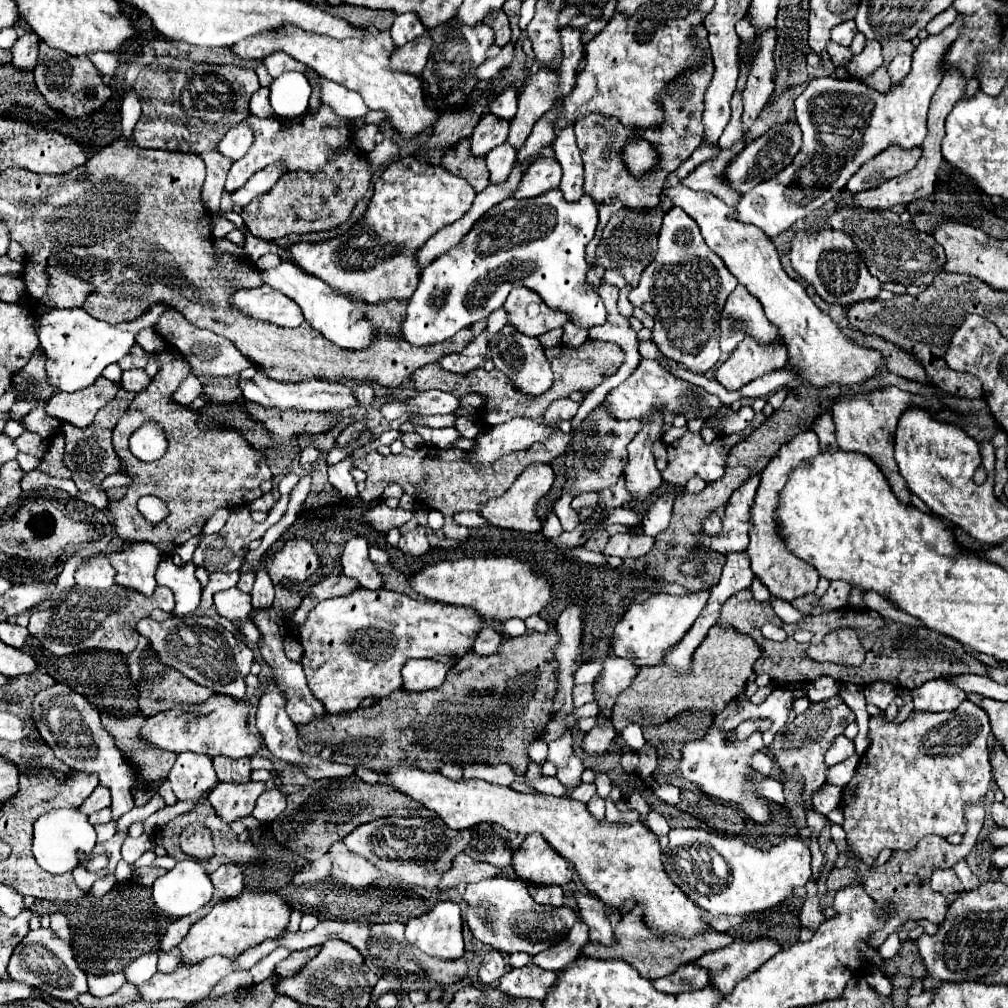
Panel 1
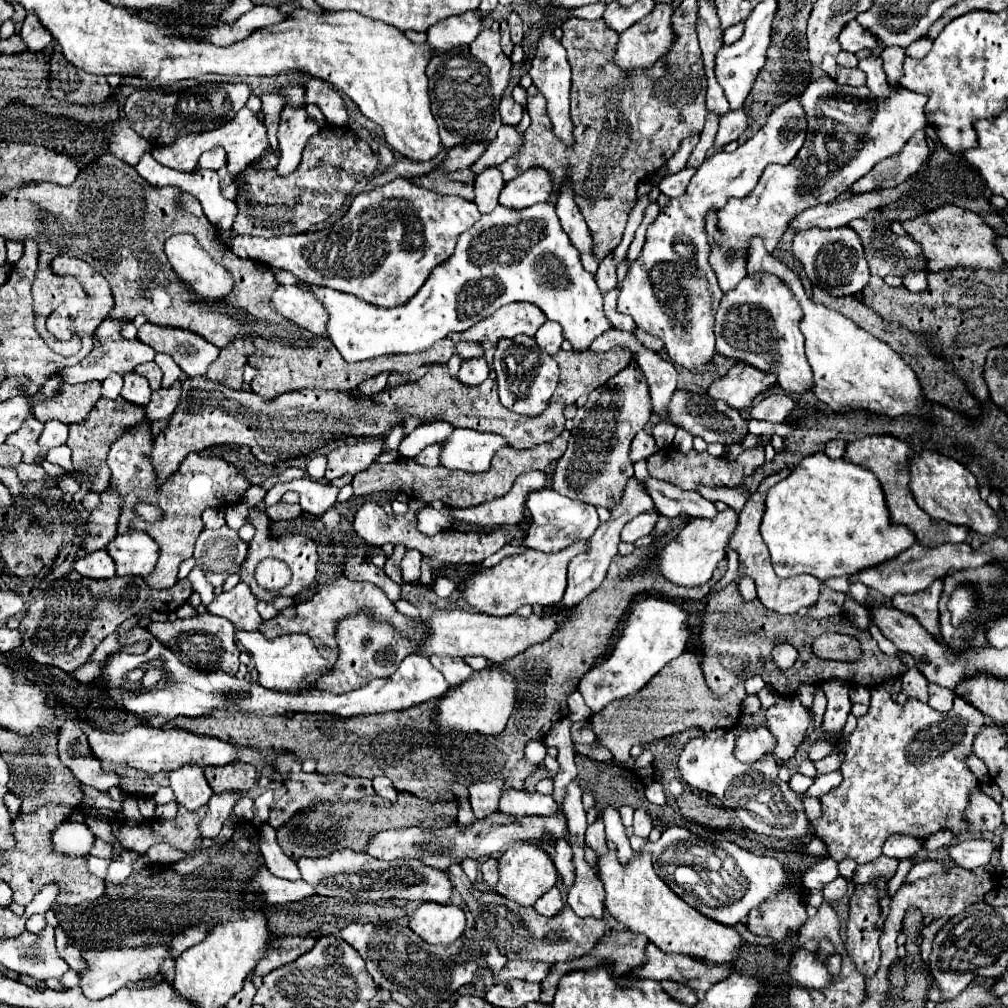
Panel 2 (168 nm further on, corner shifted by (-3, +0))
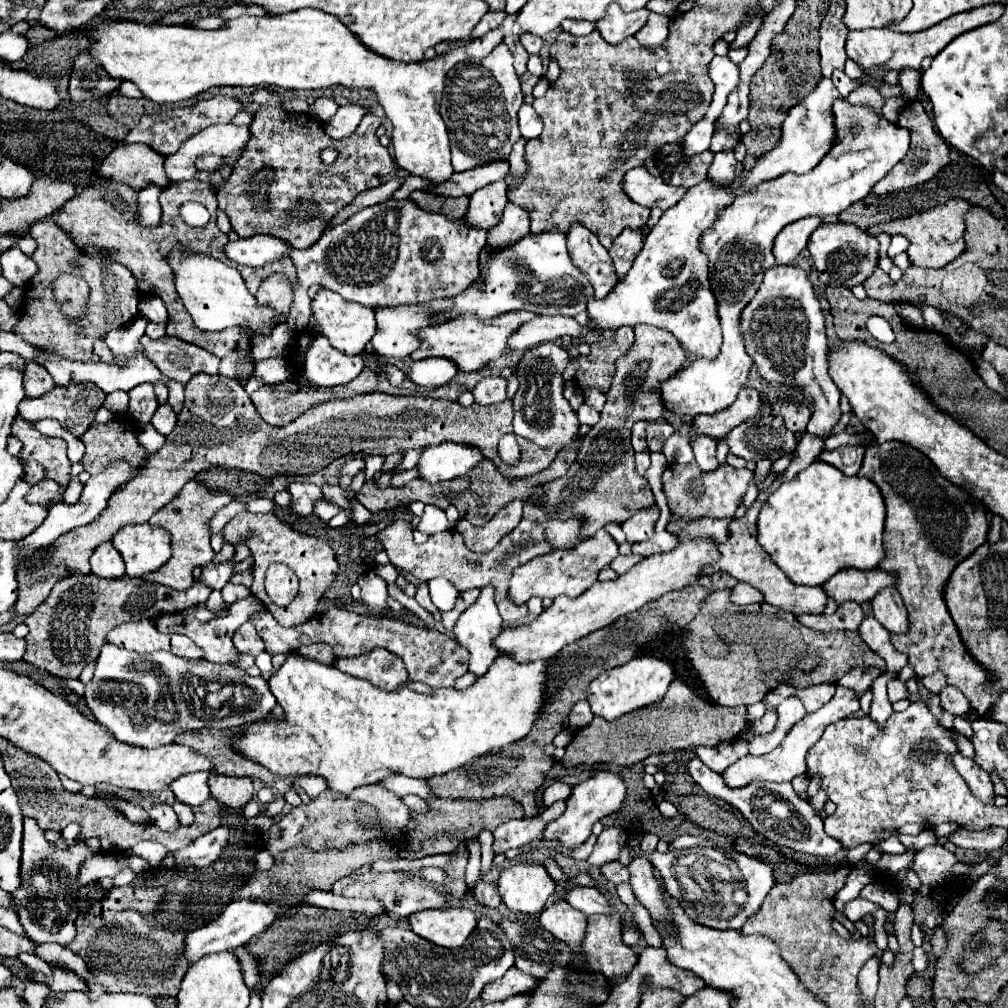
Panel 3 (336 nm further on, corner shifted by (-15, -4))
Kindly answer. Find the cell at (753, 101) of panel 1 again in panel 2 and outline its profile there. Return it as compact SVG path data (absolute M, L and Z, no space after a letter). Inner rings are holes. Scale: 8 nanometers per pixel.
M740 106L738 110L724 114L724 118L720 120L720 130L716 134L714 146L724 146L732 140L738 140L738 136L746 132L748 124L750 124L750 112L746 106Z

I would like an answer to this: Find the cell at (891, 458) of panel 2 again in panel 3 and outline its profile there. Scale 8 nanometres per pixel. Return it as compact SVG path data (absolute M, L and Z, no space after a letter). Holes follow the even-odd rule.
M902 442L870 446L858 474L872 480L884 496L886 554L878 568L896 576L896 588L908 610L910 630L906 634L890 634L890 642L898 652L908 656L918 678L944 672L946 682L968 698L970 710L976 716L982 716L982 690L992 676L982 664L970 658L956 624L944 606L942 590L960 560L968 558L986 542L986 508L982 504L974 506L968 494L960 486L948 482L930 458Z

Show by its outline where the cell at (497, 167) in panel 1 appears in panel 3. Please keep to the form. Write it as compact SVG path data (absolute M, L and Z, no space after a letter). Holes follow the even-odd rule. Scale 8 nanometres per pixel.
M504 180L492 182L488 186L484 186L482 190L476 190L470 196L470 204L468 204L468 210L462 216L462 220L472 228L490 230L492 226L496 226L506 202L508 202L506 182Z

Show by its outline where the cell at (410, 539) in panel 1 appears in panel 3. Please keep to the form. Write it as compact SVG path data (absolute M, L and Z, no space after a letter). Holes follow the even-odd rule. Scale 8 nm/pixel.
M424 582L422 586L418 586L418 590L416 590L416 596L414 596L416 600L418 600L418 604L426 610L426 612L430 612L430 614L434 614L438 608L432 604L432 600L430 600L430 594L428 594L428 584Z

